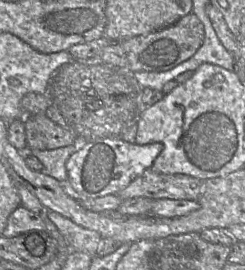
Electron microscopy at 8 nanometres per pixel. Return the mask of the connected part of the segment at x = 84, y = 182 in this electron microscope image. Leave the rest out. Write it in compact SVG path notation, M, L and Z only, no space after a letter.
M121 138L94 139L87 144L81 144L66 161L68 189L78 199L117 194L152 166L163 148L162 143L138 145L125 142Z

